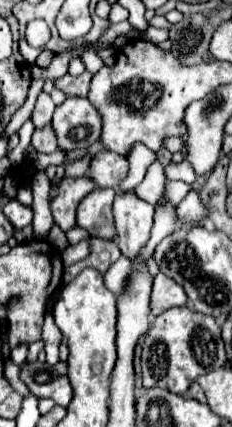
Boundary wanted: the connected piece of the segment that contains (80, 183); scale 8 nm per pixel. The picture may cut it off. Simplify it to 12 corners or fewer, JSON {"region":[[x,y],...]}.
{"region":[[89,176],[61,180],[55,224],[75,228],[75,208],[95,188]]}

